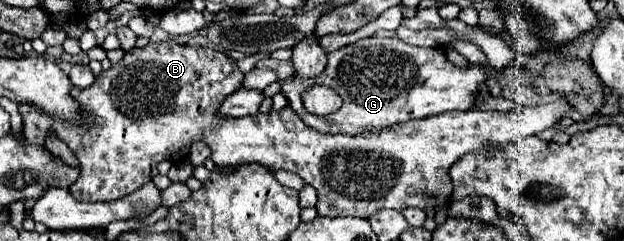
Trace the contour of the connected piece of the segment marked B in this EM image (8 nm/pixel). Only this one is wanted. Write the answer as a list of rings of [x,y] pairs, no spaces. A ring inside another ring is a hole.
[[[147,44],[143,50],[129,50],[117,64],[95,76],[89,88],[73,88],[75,100],[83,106],[89,116],[89,128],[73,126],[69,122],[49,120],[41,110],[33,106],[19,106],[23,116],[23,134],[31,144],[43,144],[47,130],[53,130],[79,160],[79,178],[69,186],[69,192],[79,202],[111,202],[125,194],[135,192],[151,178],[151,168],[163,160],[179,164],[189,156],[193,142],[203,140],[211,152],[217,166],[241,166],[257,162],[271,172],[289,170],[297,174],[305,184],[317,190],[319,202],[317,210],[321,216],[359,216],[369,218],[383,208],[405,210],[409,206],[435,208],[449,196],[449,168],[465,154],[487,154],[491,156],[497,148],[517,142],[521,138],[539,134],[555,124],[559,124],[567,112],[573,110],[567,98],[559,96],[553,102],[523,106],[517,112],[487,112],[487,110],[467,110],[467,112],[445,112],[441,116],[429,116],[419,120],[407,120],[397,126],[367,130],[355,136],[347,134],[321,134],[307,128],[303,120],[285,106],[279,112],[253,114],[243,118],[219,116],[221,102],[237,90],[243,82],[243,72],[237,68],[235,60],[227,54],[213,50],[209,46],[187,46],[187,44]]]

